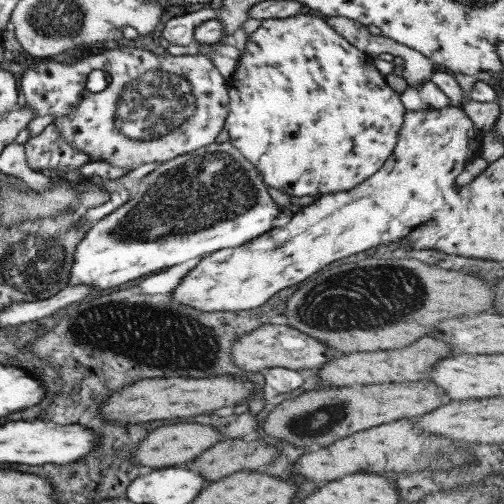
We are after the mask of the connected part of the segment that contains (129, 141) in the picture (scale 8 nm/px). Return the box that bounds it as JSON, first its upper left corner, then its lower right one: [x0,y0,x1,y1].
[19,43,228,170]

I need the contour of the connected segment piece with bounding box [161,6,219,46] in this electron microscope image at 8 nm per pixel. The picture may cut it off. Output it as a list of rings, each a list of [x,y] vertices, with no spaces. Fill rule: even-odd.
[[[209,6],[197,7],[197,10],[184,13],[178,17],[172,17],[167,20],[161,31],[163,44],[177,44],[177,46],[189,46],[195,44],[193,42],[193,30],[203,24],[205,20],[213,20],[217,18],[219,8],[211,8]]]

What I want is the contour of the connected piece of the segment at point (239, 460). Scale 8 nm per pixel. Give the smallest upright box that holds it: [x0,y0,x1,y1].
[187,436,280,483]

